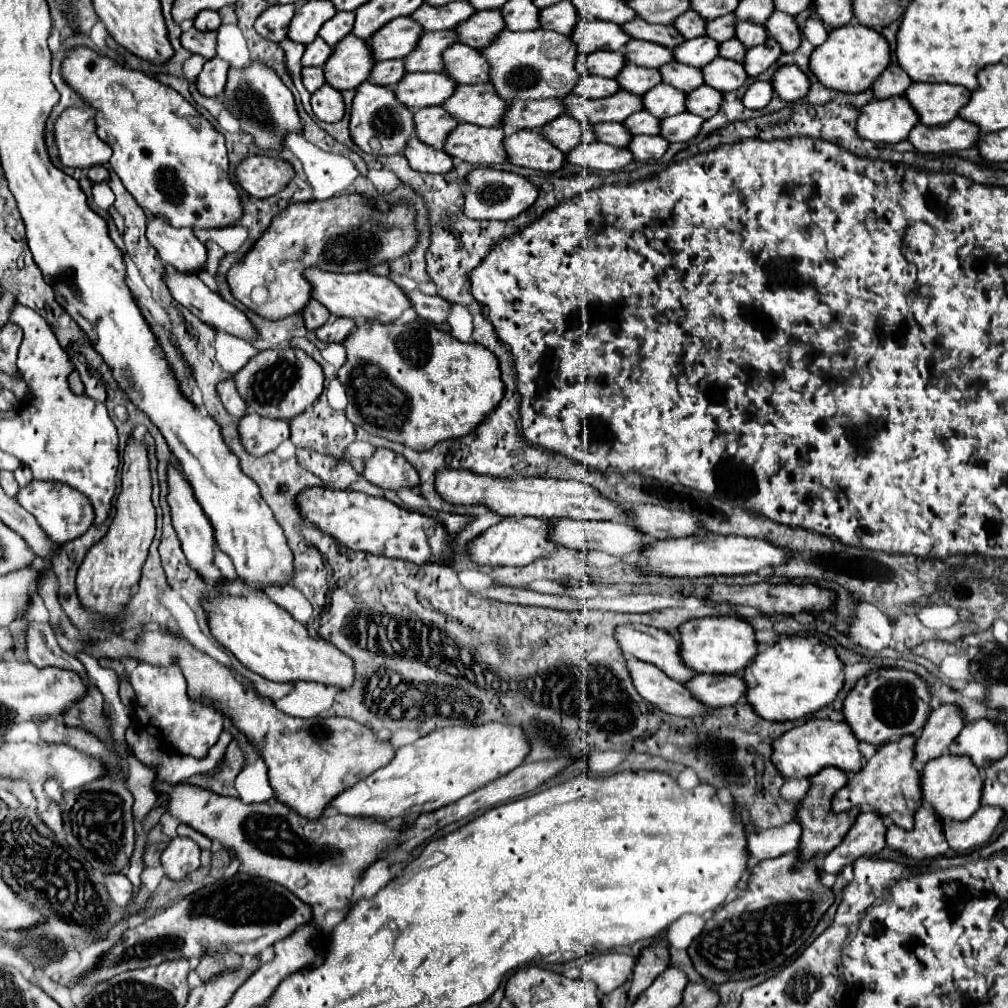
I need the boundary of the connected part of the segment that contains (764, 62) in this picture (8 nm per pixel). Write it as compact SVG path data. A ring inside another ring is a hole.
M769 38L765 44L753 46L753 48L747 50L743 66L745 66L745 70L747 70L749 76L759 76L771 64L775 64L781 54L783 54L783 50L779 50L779 44L771 42L771 38Z

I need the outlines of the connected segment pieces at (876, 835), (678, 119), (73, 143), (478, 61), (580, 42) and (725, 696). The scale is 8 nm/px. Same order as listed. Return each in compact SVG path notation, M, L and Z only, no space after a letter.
M861 812L843 842L823 858L821 872L839 874L843 866L853 864L857 858L875 856L885 848L885 830L879 814Z
M681 112L661 122L661 136L667 138L669 142L689 142L699 134L703 122L705 120L699 118L697 114Z
M85 102L59 116L55 124L55 144L65 166L91 168L111 158L111 148L95 134L95 110Z
M453 44L445 50L445 72L457 84L479 84L487 82L487 62L477 48Z
M579 20L573 32L573 42L579 48L579 54L591 54L595 50L623 50L629 42L623 28L615 22L603 20Z
M699 674L683 686L687 686L691 696L703 702L707 708L733 706L747 690L739 674Z

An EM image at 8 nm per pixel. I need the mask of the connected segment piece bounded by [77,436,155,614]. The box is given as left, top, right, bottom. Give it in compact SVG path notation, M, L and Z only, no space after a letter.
M131 436L123 452L121 494L115 500L115 516L111 520L111 526L107 534L87 550L85 560L77 570L79 600L87 608L99 610L103 614L117 614L121 606L129 602L129 598L133 596L131 588L139 582L141 566L147 558L153 534L155 534L155 508L151 504L151 472L149 472L147 444Z

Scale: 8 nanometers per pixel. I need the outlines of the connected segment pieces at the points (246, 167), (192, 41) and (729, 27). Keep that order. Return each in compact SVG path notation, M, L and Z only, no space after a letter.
M263 154L245 158L237 168L237 180L251 198L267 198L279 194L293 176L295 168L287 160Z
M195 28L187 30L181 34L181 44L193 54L201 54L203 58L213 58L215 56L215 46L217 46L217 32L199 32Z
M725 14L715 20L709 20L707 22L707 36L715 38L717 42L731 40L735 36L735 24L737 24L735 14Z

